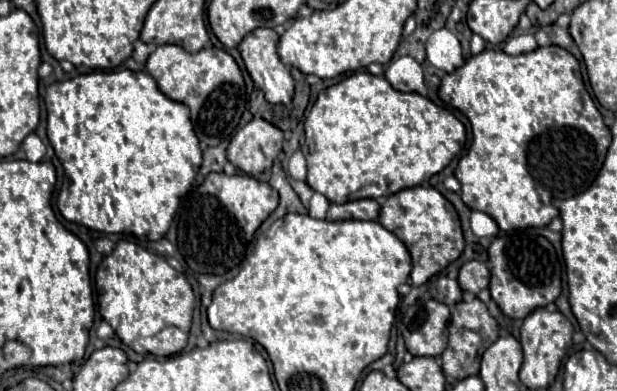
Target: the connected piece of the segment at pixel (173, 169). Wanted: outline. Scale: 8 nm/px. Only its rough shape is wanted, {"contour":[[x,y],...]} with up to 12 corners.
{"contour":[[148,73],[46,87],[58,211],[162,239],[202,163]]}

